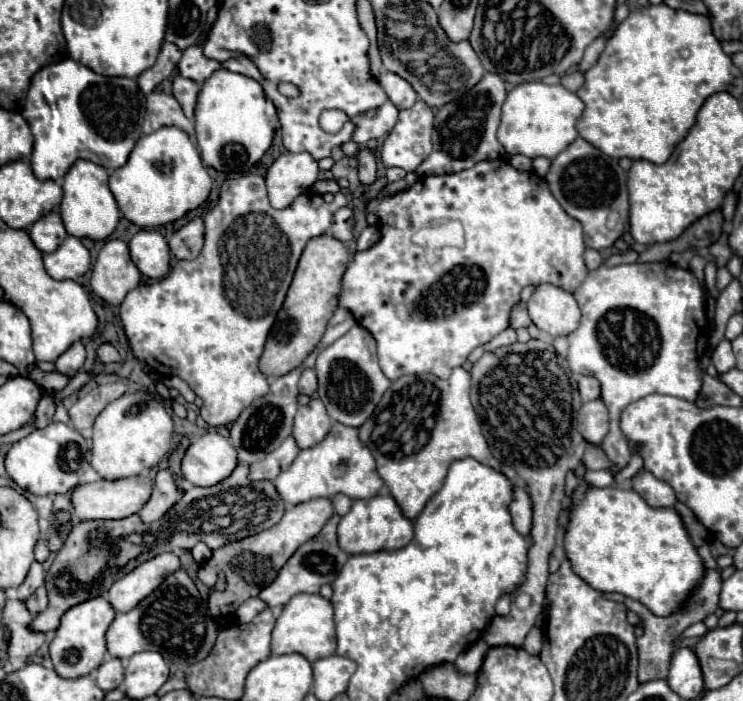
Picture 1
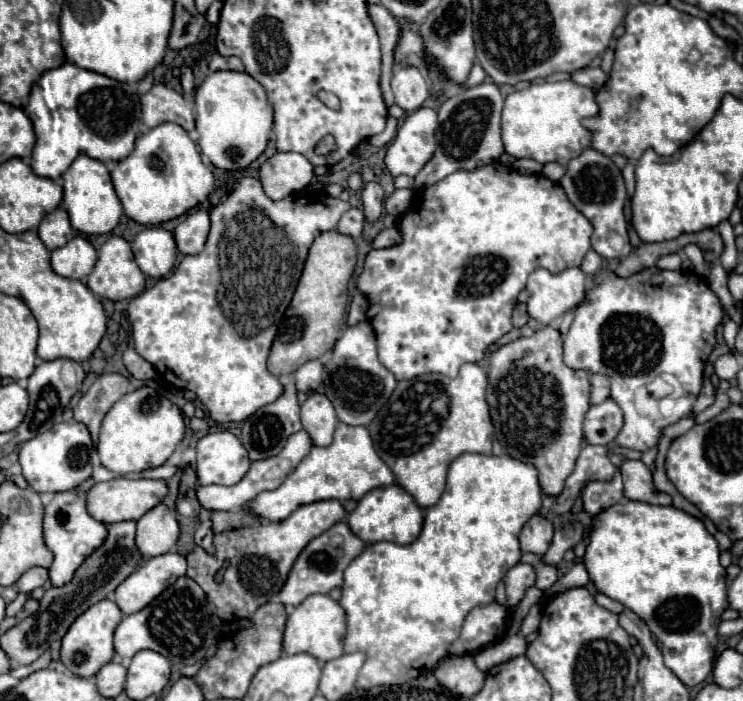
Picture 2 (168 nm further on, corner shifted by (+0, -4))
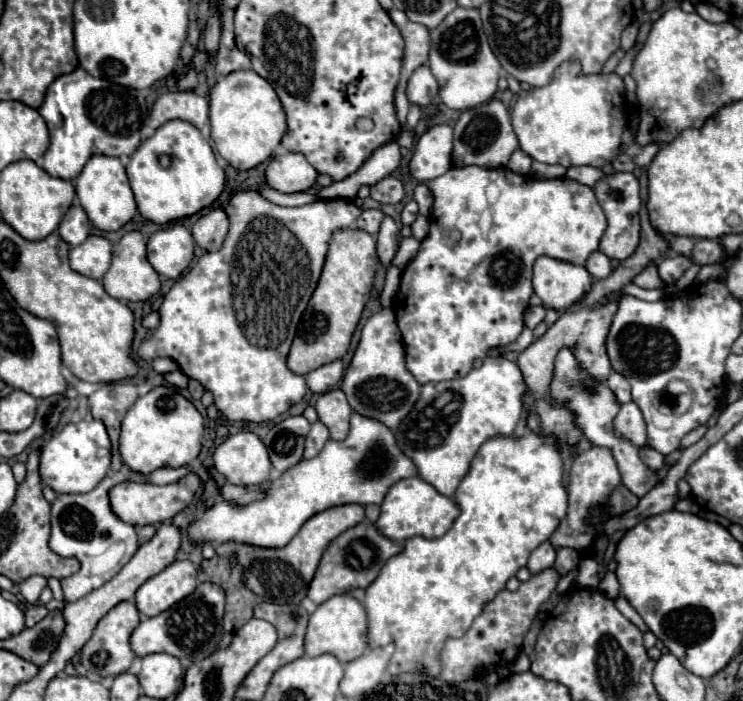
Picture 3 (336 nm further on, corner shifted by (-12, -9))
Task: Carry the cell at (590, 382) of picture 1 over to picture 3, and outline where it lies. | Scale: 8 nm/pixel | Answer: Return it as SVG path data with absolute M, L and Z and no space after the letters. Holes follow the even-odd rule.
M612 373L610 377L608 377L608 387L616 393L616 397L618 397L618 403L628 403L630 399L632 399L632 395L630 395L630 383L628 383L628 379L624 377L624 375L620 375L620 373Z

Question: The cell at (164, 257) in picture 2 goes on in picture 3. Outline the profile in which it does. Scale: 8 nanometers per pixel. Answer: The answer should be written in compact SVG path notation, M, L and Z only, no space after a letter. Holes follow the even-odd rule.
M174 223L148 239L150 265L168 279L178 279L194 259L194 237L188 227Z

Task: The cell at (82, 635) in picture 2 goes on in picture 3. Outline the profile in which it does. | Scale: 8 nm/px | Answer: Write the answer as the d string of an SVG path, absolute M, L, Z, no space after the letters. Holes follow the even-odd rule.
M122 601L120 605L116 605L114 609L110 609L96 625L92 637L88 639L88 643L82 647L82 665L90 671L90 673L98 673L102 677L116 677L124 671L128 671L128 667L134 661L134 651L130 649L130 635L132 631L138 627L140 623L140 611L136 609L136 605L132 601Z

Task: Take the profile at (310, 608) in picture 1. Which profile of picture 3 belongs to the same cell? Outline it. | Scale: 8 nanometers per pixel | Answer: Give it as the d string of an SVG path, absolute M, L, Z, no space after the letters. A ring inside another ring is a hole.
M334 595L310 615L308 631L306 631L306 655L316 657L330 653L338 657L342 663L354 661L368 649L368 617L366 609L352 595Z

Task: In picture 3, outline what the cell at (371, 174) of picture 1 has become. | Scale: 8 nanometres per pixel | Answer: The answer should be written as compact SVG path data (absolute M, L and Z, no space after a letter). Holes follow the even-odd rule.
M384 217L376 241L378 241L378 257L380 257L380 263L382 263L382 267L388 269L392 265L392 259L394 259L398 247L400 247L398 225L394 223L392 217Z

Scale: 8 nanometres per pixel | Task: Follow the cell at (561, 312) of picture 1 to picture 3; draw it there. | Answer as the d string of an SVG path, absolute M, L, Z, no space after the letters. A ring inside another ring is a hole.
M538 257L534 263L532 285L546 309L564 311L572 307L592 287L592 277L582 265L572 265L552 257Z

